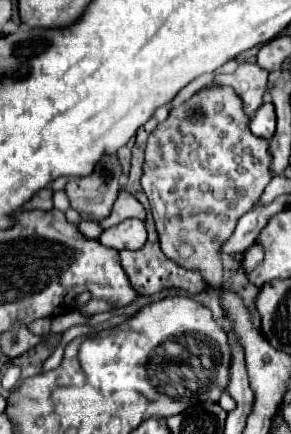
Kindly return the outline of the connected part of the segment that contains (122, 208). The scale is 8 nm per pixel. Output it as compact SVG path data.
M121 191L119 197L117 197L117 201L115 201L115 205L113 205L113 209L111 209L111 215L105 217L103 221L99 221L99 225L103 229L109 229L109 227L119 225L121 221L133 219L133 217L145 221L145 209L143 209L143 205L133 195Z

